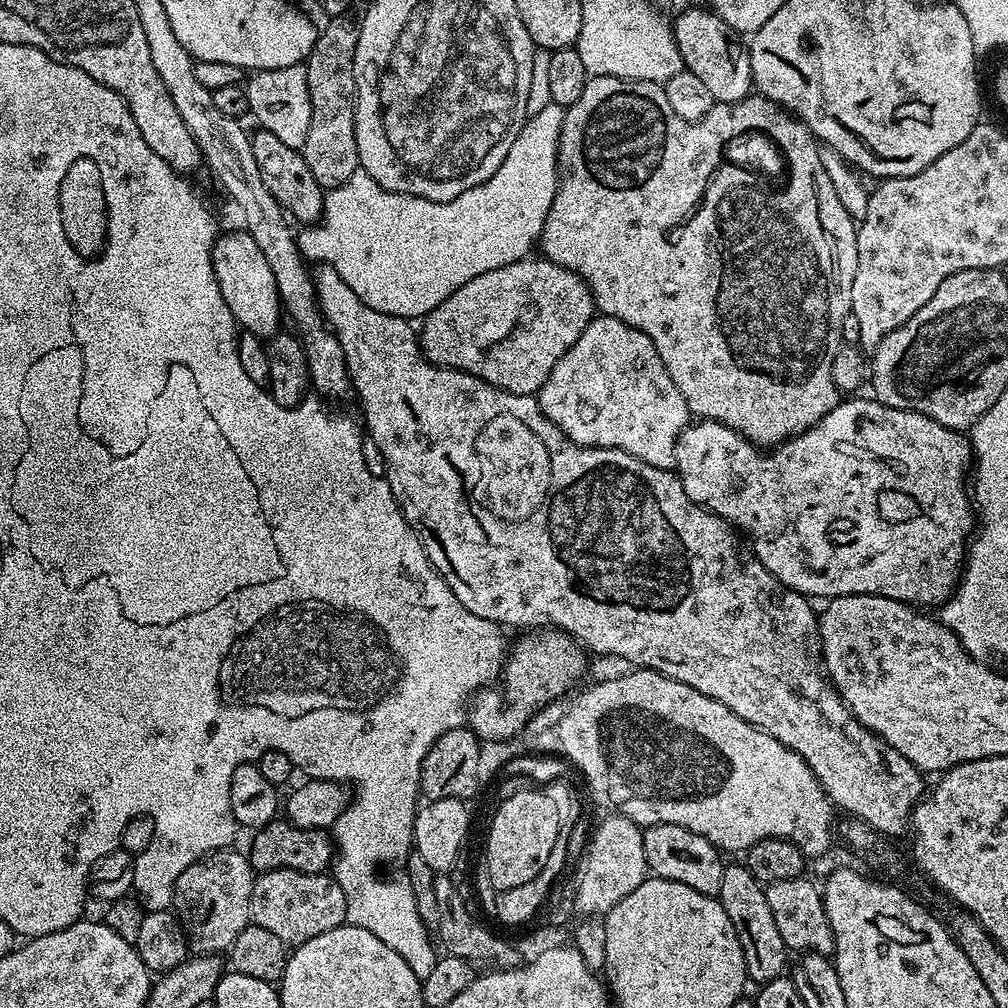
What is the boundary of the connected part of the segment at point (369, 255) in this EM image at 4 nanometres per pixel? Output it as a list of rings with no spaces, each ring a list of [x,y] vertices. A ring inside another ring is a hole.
[[[553,103],[546,105],[542,110],[538,110],[535,118],[527,121],[525,128],[518,134],[518,138],[514,138],[514,146],[510,146],[510,154],[506,154],[502,166],[498,166],[498,170],[494,170],[494,174],[489,180],[466,190],[462,194],[458,194],[458,198],[454,198],[450,202],[438,202],[436,228],[412,228],[412,220],[404,220],[404,212],[412,212],[412,204],[424,204],[427,201],[426,198],[407,196],[405,193],[392,193],[390,190],[383,189],[370,174],[363,170],[357,170],[354,174],[350,174],[350,178],[346,178],[346,182],[342,182],[342,186],[331,189],[325,195],[323,216],[320,217],[317,223],[305,227],[303,229],[304,233],[299,233],[298,249],[301,257],[308,262],[316,260],[315,262],[320,264],[329,264],[334,270],[338,270],[342,282],[346,282],[346,286],[350,286],[350,290],[354,290],[354,294],[358,294],[358,298],[362,298],[362,302],[374,310],[405,318],[413,318],[412,316],[423,318],[427,316],[458,286],[470,282],[470,278],[478,278],[478,274],[486,274],[486,270],[498,270],[502,266],[513,264],[515,260],[523,260],[531,253],[528,251],[534,248],[534,245],[539,241],[544,219],[554,202],[554,194],[558,183],[556,147],[560,144],[560,131],[562,130],[564,114],[565,109],[561,108],[559,104]]]

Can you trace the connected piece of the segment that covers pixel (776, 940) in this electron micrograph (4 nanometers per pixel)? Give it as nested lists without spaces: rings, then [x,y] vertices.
[[[729,863],[725,867],[718,899],[730,922],[734,922],[734,934],[738,934],[738,942],[742,942],[742,958],[746,958],[749,981],[753,985],[756,983],[756,986],[769,984],[771,980],[785,975],[784,967],[788,964],[788,956],[790,957],[790,949],[782,942],[782,934],[778,934],[774,914],[770,914],[764,890],[765,885],[756,880],[743,863]]]

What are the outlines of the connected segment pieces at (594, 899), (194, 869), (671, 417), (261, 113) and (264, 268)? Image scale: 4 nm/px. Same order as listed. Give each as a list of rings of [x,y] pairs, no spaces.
[[[608,814],[604,821],[592,832],[580,861],[576,864],[576,904],[575,911],[584,918],[603,917],[626,894],[638,890],[638,886],[649,875],[644,849],[644,833],[641,825],[619,814]]]
[[[233,850],[210,852],[206,856],[188,864],[186,870],[177,872],[176,884],[172,888],[172,908],[180,927],[190,937],[191,943],[198,949],[207,950],[209,953],[224,954],[232,947],[234,938],[238,938],[241,930],[250,922],[250,909],[248,907],[248,894],[250,891],[249,865],[245,857]]]
[[[597,315],[576,342],[558,358],[550,378],[538,393],[540,409],[574,443],[583,448],[617,448],[650,466],[671,469],[676,462],[676,444],[690,423],[686,398],[678,394],[674,378],[666,374],[658,350],[642,330],[634,330],[613,316]]]
[[[303,63],[281,68],[262,68],[251,73],[246,80],[248,112],[263,131],[274,134],[286,146],[300,150],[304,147],[306,130],[310,126],[310,94]]]
[[[247,230],[228,232],[217,235],[216,244],[212,248],[212,269],[214,278],[222,290],[222,298],[226,298],[226,306],[230,306],[230,314],[237,325],[245,332],[252,332],[261,338],[271,338],[281,327],[282,305],[278,286],[274,282],[274,270],[270,270],[270,262],[266,262],[266,254],[258,250],[258,242],[250,238]]]

